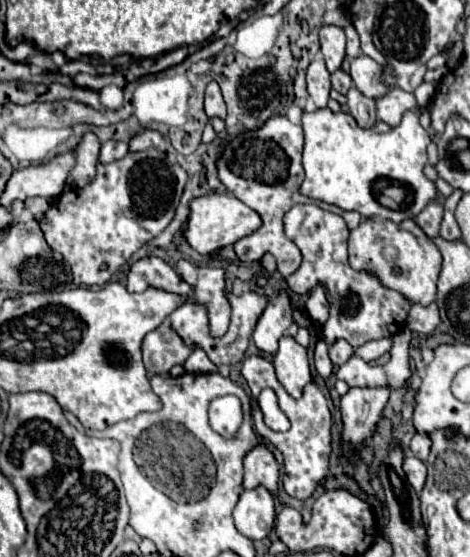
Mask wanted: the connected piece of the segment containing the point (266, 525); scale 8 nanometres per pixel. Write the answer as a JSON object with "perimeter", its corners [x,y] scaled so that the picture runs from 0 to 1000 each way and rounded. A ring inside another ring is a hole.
{"perimeter":[[[557,874],[519,882],[498,914],[502,950],[536,971],[553,971],[574,961],[583,928],[583,892]]]}

